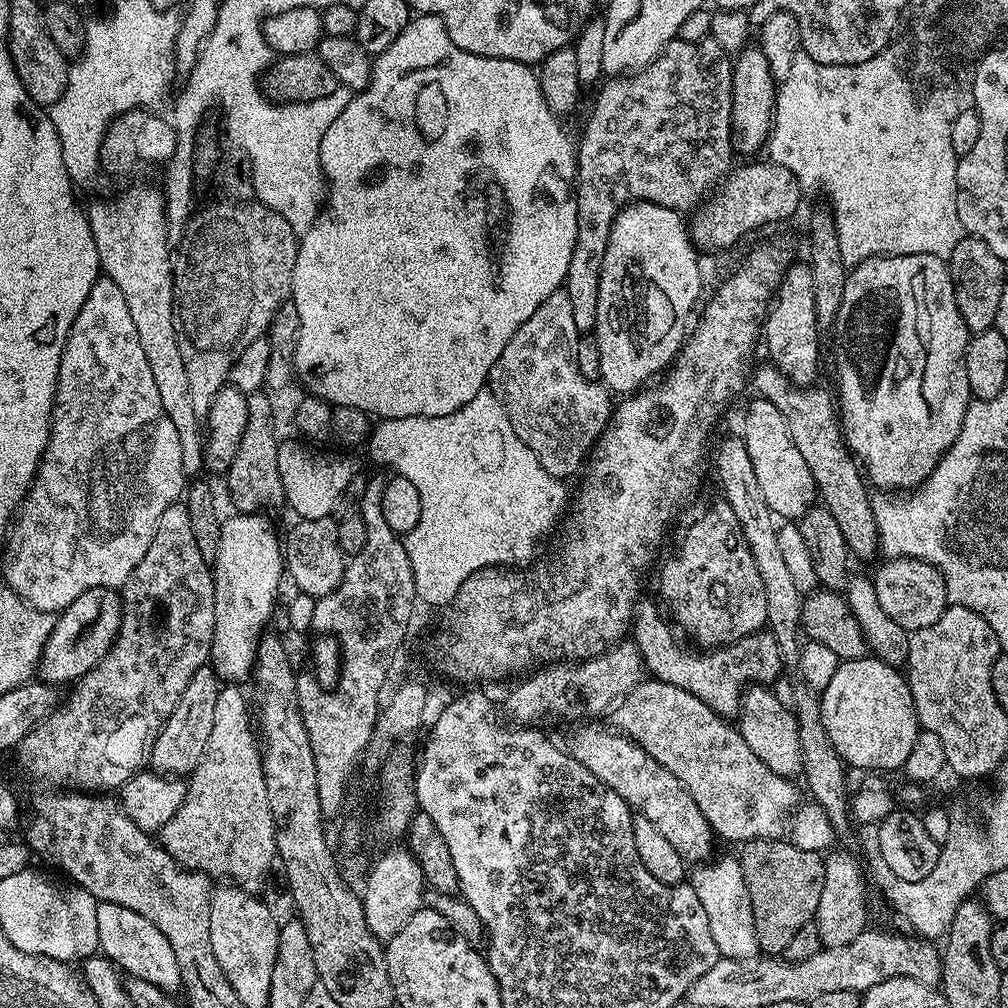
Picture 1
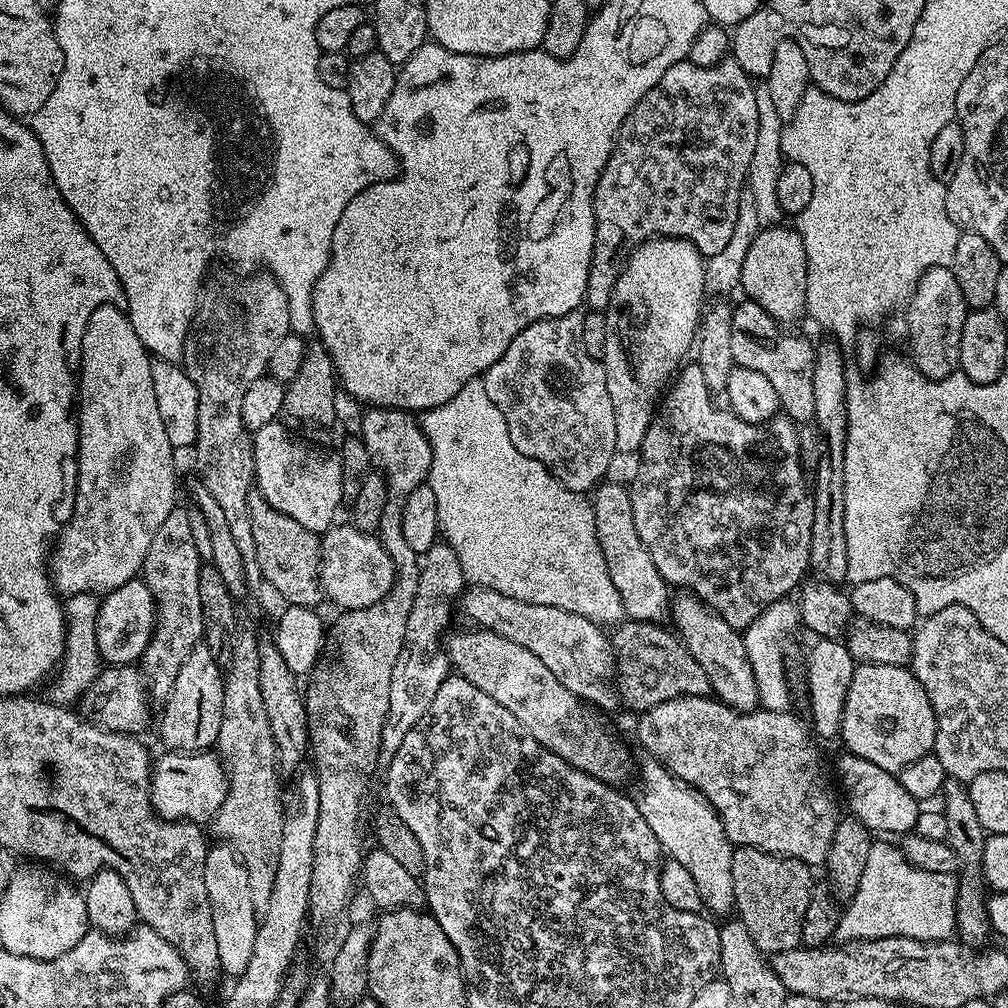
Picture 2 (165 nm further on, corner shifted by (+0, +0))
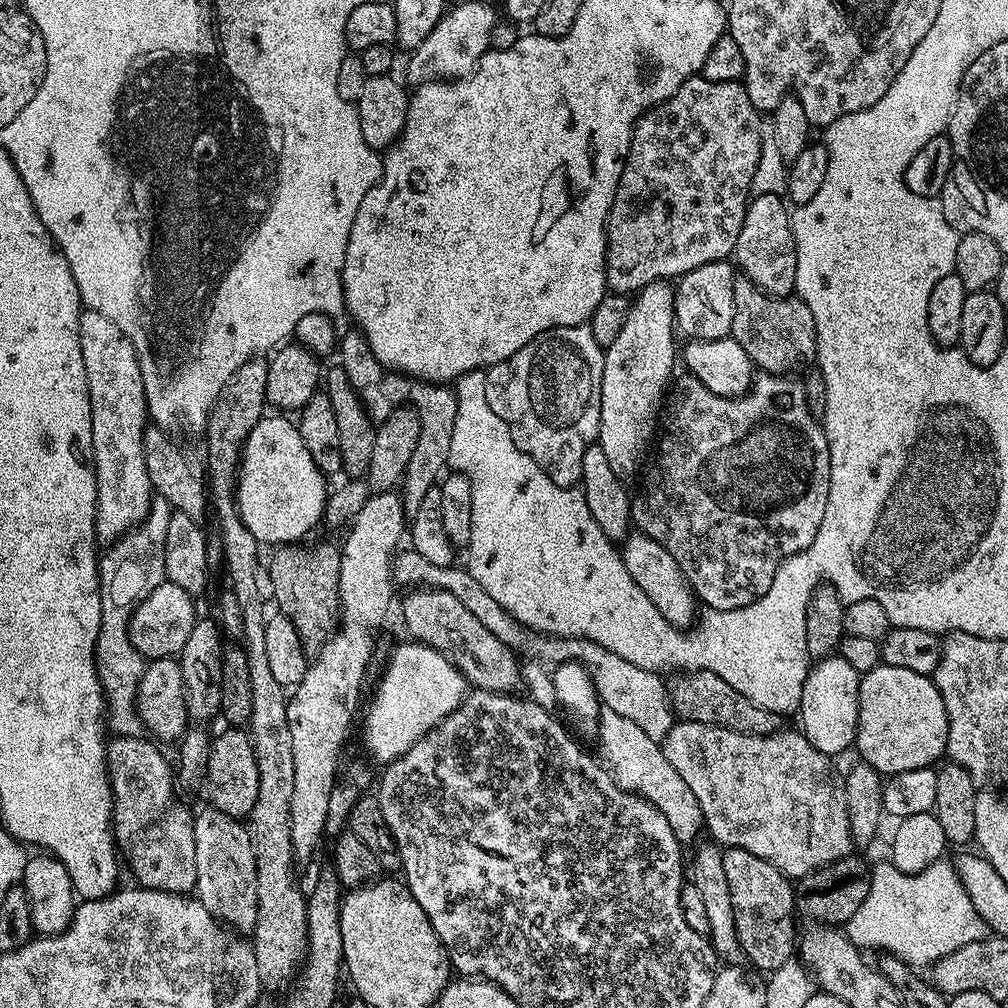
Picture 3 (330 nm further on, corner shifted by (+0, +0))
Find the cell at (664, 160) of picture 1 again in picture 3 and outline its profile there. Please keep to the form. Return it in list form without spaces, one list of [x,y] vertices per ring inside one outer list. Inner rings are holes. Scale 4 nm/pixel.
[[[699,74],[691,76],[670,98],[661,104],[648,109],[639,122],[632,127],[632,141],[628,157],[624,159],[624,169],[618,182],[618,190],[614,194],[614,202],[608,215],[608,249],[606,250],[606,278],[608,287],[616,294],[635,294],[646,286],[657,282],[668,282],[673,278],[686,275],[690,270],[698,270],[698,266],[706,266],[706,262],[728,260],[736,251],[738,234],[742,234],[742,226],[746,218],[748,201],[752,196],[752,179],[758,166],[758,158],[762,150],[762,134],[760,125],[761,113],[757,112],[754,102],[750,102],[750,94],[744,89],[741,81],[710,82]]]

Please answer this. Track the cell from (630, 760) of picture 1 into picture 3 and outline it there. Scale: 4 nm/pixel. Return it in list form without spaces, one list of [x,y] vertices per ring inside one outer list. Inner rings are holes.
[[[418,588],[409,591],[407,595],[404,600],[404,624],[412,635],[409,637],[415,643],[438,650],[438,654],[445,656],[463,674],[473,689],[512,694],[521,687],[522,664],[521,661],[516,661],[517,653],[498,638],[494,638],[494,634],[486,630],[486,626],[482,626],[482,622],[478,622],[478,618],[474,618],[474,614],[470,614],[470,610],[462,606],[462,602],[458,602],[458,598],[454,598],[454,594],[441,588]]]

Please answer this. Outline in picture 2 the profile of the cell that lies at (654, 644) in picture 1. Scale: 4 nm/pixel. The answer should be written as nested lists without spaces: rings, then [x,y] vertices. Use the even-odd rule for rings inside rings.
[[[601,483],[595,489],[592,513],[610,582],[614,582],[620,592],[624,615],[629,621],[660,624],[670,616],[670,585],[664,581],[662,574],[658,574],[658,566],[654,566],[650,550],[646,550],[646,546],[642,546],[642,538],[638,538],[629,489],[625,485],[623,488],[620,484],[608,483]]]

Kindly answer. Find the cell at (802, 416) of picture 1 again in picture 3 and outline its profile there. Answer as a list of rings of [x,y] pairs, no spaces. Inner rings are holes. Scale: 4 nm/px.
[[[743,274],[737,275],[734,282],[731,339],[736,340],[742,350],[746,350],[753,365],[764,374],[800,374],[816,364],[816,327],[810,306],[806,306],[806,302],[802,302],[795,294],[766,294]]]

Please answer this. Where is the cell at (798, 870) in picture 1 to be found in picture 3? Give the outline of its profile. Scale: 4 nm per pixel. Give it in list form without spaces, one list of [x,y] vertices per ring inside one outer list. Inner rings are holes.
[[[724,848],[722,867],[726,869],[726,883],[730,886],[730,902],[734,902],[734,918],[738,930],[740,951],[745,961],[749,960],[764,974],[778,970],[787,960],[793,959],[798,948],[798,931],[796,932],[796,916],[798,917],[798,892],[793,881],[780,872],[768,860],[758,858],[758,854],[750,854],[750,850]]]

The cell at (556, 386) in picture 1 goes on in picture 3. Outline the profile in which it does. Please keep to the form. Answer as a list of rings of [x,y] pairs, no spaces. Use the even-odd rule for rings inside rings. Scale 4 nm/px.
[[[582,323],[569,328],[552,328],[522,346],[518,354],[487,369],[486,398],[490,402],[490,410],[506,422],[510,438],[514,438],[514,446],[530,454],[530,458],[542,466],[544,473],[563,488],[581,483],[583,455],[591,444],[597,443],[600,435],[604,353],[605,349],[594,342],[591,327]]]

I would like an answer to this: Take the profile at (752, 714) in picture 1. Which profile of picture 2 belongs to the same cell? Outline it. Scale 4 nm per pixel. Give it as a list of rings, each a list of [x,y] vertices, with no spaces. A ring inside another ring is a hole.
[[[687,590],[671,597],[670,610],[671,623],[676,623],[675,631],[683,640],[686,650],[690,650],[694,662],[706,670],[715,699],[741,714],[757,711],[761,707],[758,682],[748,661],[743,635]]]

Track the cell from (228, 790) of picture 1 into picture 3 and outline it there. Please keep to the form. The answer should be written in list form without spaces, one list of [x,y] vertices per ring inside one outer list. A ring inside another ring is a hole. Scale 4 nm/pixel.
[[[249,362],[235,372],[231,382],[222,390],[222,394],[208,414],[206,484],[210,489],[211,511],[214,516],[216,512],[216,520],[220,523],[220,544],[224,547],[224,564],[232,575],[230,591],[238,598],[238,606],[242,606],[242,626],[244,627],[242,644],[250,662],[250,686],[252,687],[250,735],[252,743],[256,746],[256,761],[260,767],[260,793],[250,817],[252,842],[256,846],[256,881],[258,882],[258,918],[250,933],[250,943],[258,958],[261,985],[267,991],[269,988],[270,991],[276,992],[279,988],[287,989],[297,979],[304,957],[308,955],[308,901],[305,889],[302,890],[296,885],[295,868],[298,867],[298,861],[292,849],[290,836],[290,798],[294,794],[294,746],[290,746],[290,722],[286,722],[288,701],[285,688],[275,680],[274,674],[270,674],[270,661],[266,659],[266,630],[264,629],[266,611],[264,612],[264,604],[260,601],[260,588],[256,585],[256,575],[259,572],[261,575],[262,572],[262,560],[260,564],[262,548],[250,534],[250,530],[246,530],[246,526],[240,521],[240,511],[236,509],[236,477],[240,470],[240,457],[244,450],[244,443],[250,430],[254,430],[256,423],[264,419],[266,415],[264,395],[268,365],[264,362],[256,363],[260,362]]]

